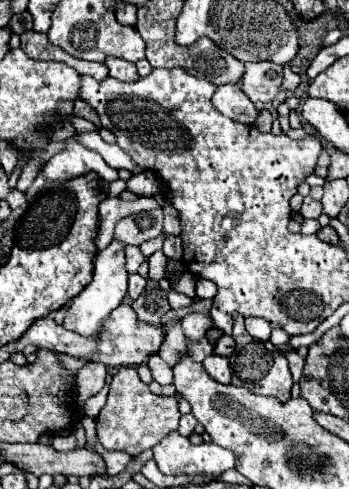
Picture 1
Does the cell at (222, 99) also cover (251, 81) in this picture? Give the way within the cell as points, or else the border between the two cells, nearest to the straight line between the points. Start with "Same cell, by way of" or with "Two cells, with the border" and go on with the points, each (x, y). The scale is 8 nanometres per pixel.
Two cells, with the border (237, 83), (240, 90), (260, 108)

